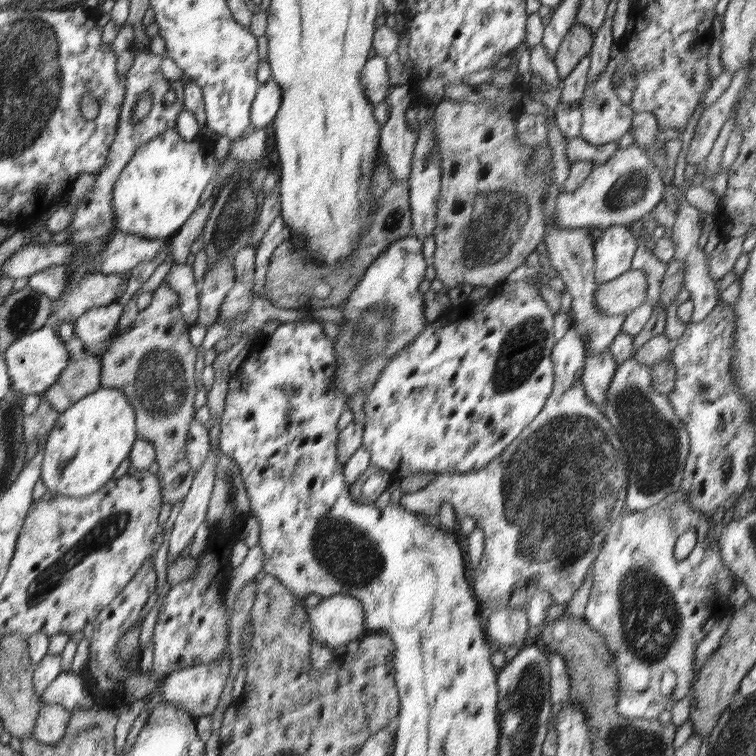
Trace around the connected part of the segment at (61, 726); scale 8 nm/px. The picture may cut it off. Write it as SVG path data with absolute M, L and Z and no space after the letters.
M41 704L41 709L34 723L33 737L41 743L58 742L65 735L71 713L62 705Z

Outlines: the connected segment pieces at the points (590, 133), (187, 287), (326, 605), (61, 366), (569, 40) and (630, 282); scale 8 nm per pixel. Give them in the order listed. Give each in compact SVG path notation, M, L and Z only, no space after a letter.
M609 59L603 74L601 74L590 88L586 88L583 98L580 100L582 109L581 137L589 143L601 145L610 141L617 142L626 132L631 130L631 122L635 112L620 101L612 88L611 78L616 72L618 60Z
M185 262L184 264L173 263L169 273L162 283L170 285L170 288L178 295L180 299L180 312L183 314L185 323L192 327L199 317L199 293L200 287L194 279L192 266Z
M340 593L324 597L314 608L308 609L307 613L311 622L311 640L320 642L334 652L346 650L347 646L365 630L362 603L353 596Z
M50 314L40 330L21 336L2 353L10 378L11 390L18 390L24 395L42 396L56 383L64 369L69 366L69 352L56 332L55 319Z
M574 25L568 30L568 34L562 39L554 58L552 58L562 81L589 54L594 35L588 27L582 25Z
M628 270L610 282L597 285L595 305L608 316L630 314L649 300L645 270Z

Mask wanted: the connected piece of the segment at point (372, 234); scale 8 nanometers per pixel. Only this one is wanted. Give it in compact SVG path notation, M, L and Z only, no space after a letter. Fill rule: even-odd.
M396 181L379 200L379 209L373 218L370 230L361 238L357 249L347 258L347 261L336 263L334 266L326 264L315 266L307 276L304 276L304 262L298 254L288 254L282 256L280 260L269 262L264 286L267 300L274 306L288 310L300 310L300 308L318 310L318 308L342 305L380 253L395 240L411 235L411 224L409 184ZM278 270L280 270L280 290L278 290Z

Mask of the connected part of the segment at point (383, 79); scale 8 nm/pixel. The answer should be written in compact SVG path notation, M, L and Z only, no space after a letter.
M375 56L366 61L360 73L360 84L368 102L376 107L385 98L390 86L388 69L386 68L386 57Z

